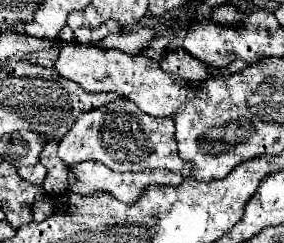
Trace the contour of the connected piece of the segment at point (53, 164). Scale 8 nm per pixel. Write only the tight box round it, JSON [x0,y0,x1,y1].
[41,142,67,194]

